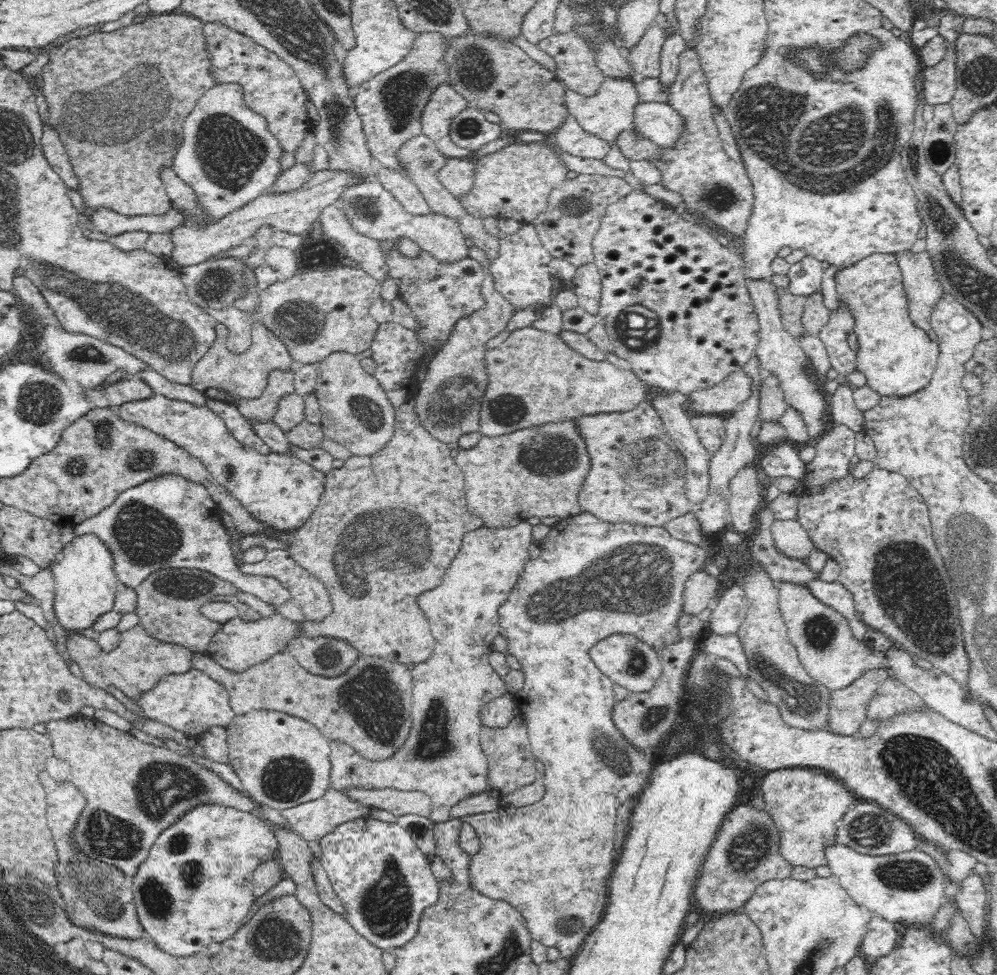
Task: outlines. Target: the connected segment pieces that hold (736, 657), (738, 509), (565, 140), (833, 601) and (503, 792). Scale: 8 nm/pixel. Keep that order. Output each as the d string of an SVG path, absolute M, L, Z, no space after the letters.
M710 635L704 639L699 647L702 652L709 656L716 658L721 656L722 658L731 660L739 669L742 677L745 681L749 676L749 664L741 643L737 639L737 635Z
M744 466L730 479L730 512L732 528L744 539L756 528L753 518L762 506L762 491L758 486L761 475L756 466Z
M568 113L562 126L554 132L554 142L564 152L572 156L604 159L610 152L608 141L584 131L580 123Z
M820 578L808 582L806 587L810 589L810 593L812 593L816 599L844 615L849 622L851 631L857 637L861 637L867 631L868 628L866 624L862 624L862 622L856 619L855 614L857 610L855 609L856 605L854 605L852 593L838 581L828 582Z
M514 717L504 728L483 726L479 738L488 761L485 792L490 796L504 801L520 787L540 780L540 775L536 771L536 759L529 744L527 727L520 717Z

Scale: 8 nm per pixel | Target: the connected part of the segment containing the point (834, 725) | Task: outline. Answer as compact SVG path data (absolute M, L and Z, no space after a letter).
M884 669L862 673L846 688L830 691L830 712L827 720L829 732L852 736L867 720L867 705L879 686L890 679Z

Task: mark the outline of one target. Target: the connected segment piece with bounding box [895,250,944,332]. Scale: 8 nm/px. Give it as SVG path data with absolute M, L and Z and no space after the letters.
M900 250L895 256L903 276L903 285L906 291L910 318L918 328L928 332L932 328L932 311L934 310L937 300L940 300L944 293L943 286L938 280L937 272L934 270L932 259L926 251L910 253L909 250Z

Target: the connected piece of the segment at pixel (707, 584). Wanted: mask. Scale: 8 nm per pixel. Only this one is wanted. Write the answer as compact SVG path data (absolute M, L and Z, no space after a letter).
M698 570L687 578L682 592L683 612L696 616L712 606L719 588L716 577Z

